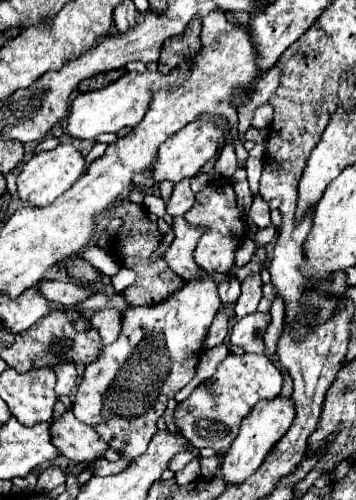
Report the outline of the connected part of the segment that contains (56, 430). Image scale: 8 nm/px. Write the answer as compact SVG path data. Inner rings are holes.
M70 409L60 419L52 419L52 443L74 463L92 463L108 451L108 443L92 427L80 423Z

